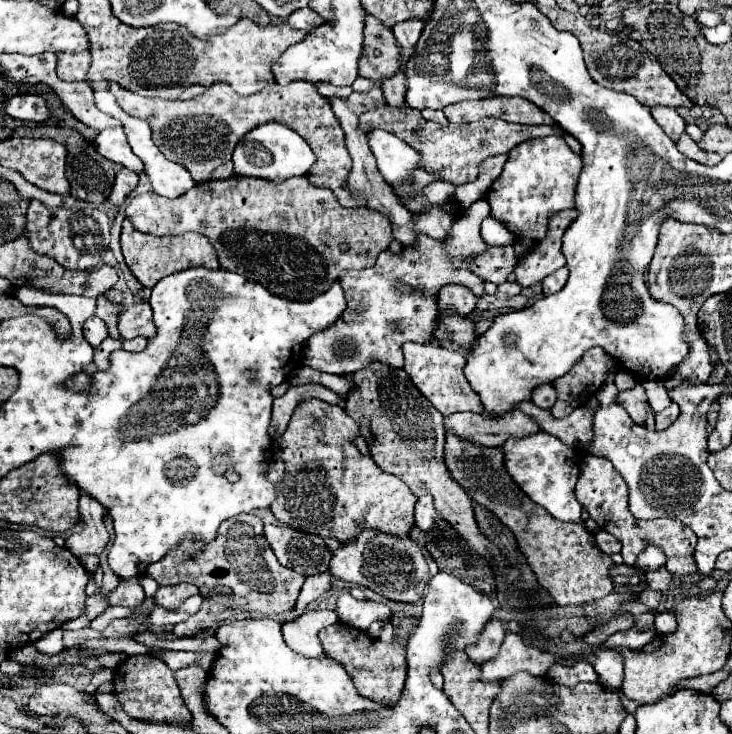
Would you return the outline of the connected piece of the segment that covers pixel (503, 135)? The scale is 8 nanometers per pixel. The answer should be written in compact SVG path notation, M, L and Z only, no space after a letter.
M384 105L384 109L372 109L364 115L360 115L358 125L362 131L372 131L372 129L384 129L396 137L400 137L406 145L416 149L422 157L422 169L428 173L438 175L440 181L452 183L452 185L462 185L476 181L478 177L478 165L492 155L498 153L508 153L512 147L520 145L522 141L544 137L544 135L564 135L564 131L558 125L516 125L500 119L480 119L474 123L450 123L450 125L438 125L432 121L424 121L420 111L404 107L404 109L392 109L390 105Z

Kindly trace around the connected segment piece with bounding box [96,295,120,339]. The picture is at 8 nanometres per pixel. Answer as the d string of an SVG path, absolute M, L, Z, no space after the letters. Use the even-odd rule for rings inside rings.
M100 295L100 297L98 297L96 315L106 323L106 327L108 327L108 335L110 335L110 337L118 337L118 339L120 339L118 329L116 329L116 323L118 323L118 309L120 309L120 305L110 303L104 295ZM114 311L116 311L116 315L114 315Z

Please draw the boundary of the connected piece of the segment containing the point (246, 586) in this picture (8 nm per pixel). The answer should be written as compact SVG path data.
M240 515L224 521L218 527L216 539L208 545L192 537L184 537L182 545L168 551L160 561L148 567L148 575L158 585L194 583L204 599L198 613L188 621L174 625L176 637L194 637L200 631L212 629L224 621L234 621L242 613L284 613L294 609L304 575L282 567L264 537L264 523L256 515Z

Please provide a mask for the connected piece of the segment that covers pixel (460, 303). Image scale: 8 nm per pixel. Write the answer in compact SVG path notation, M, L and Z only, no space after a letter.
M458 285L444 287L438 295L440 315L454 313L454 315L460 315L460 317L468 317L474 311L474 305L476 305L476 297L468 289L458 287Z

